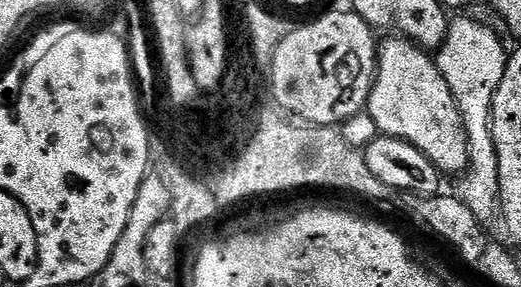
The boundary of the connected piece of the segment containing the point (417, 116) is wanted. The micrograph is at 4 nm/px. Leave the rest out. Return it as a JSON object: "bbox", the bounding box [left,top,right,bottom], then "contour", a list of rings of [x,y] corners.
{"bbox":[368,38,469,174],"contour":[[[389,38],[380,45],[377,53],[377,78],[373,81],[373,93],[369,95],[368,114],[375,120],[379,133],[406,140],[437,167],[438,172],[461,174],[469,167],[469,139],[457,100],[447,86],[438,61],[433,61],[428,51],[422,50],[412,40]]]}

